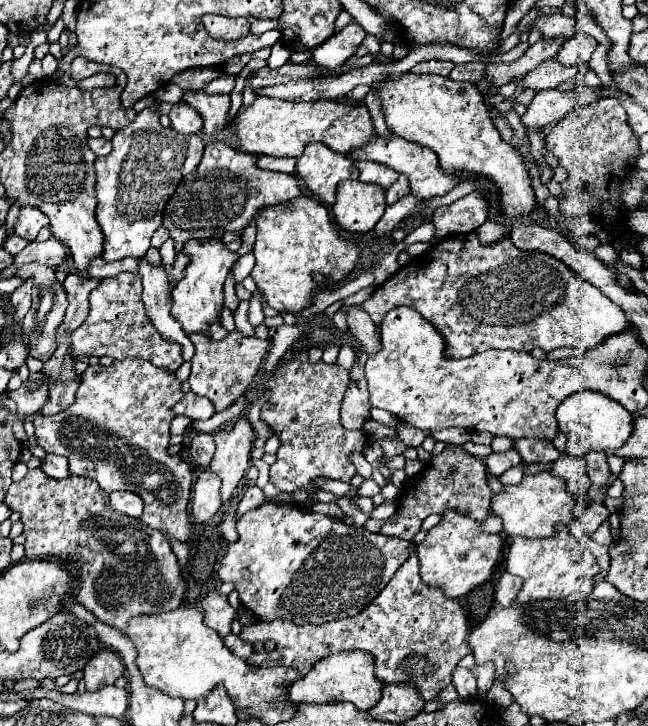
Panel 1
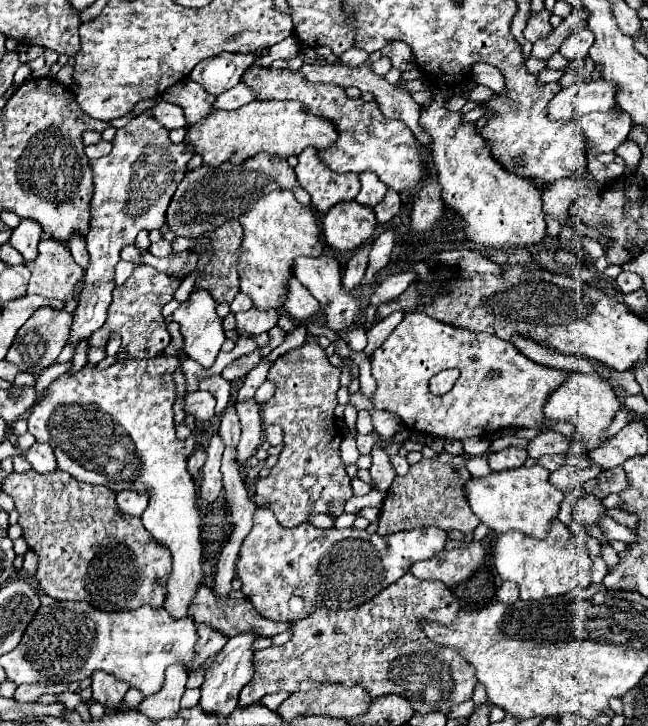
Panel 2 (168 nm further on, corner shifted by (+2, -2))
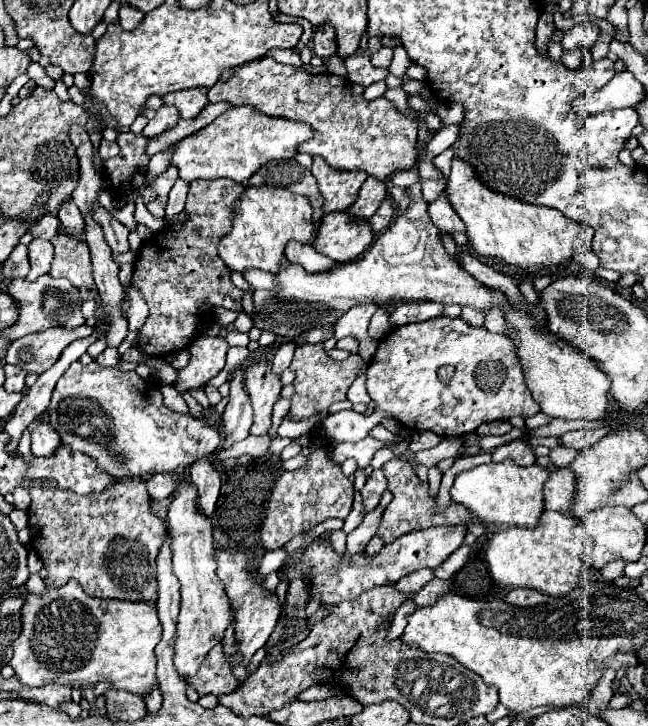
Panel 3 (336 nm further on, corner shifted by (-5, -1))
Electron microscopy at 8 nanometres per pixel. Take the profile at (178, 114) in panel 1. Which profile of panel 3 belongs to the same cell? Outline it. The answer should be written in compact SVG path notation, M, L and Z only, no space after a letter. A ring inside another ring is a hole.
M161 106L157 110L155 118L149 120L149 124L143 128L143 134L145 136L157 136L157 134L161 134L161 132L171 130L173 126L177 126L177 122L179 122L177 108L173 108L173 106Z

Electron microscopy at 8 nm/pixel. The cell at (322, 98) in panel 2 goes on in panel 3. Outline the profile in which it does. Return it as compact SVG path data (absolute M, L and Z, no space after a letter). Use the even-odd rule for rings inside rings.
M261 58L241 66L227 82L217 82L207 92L211 102L231 102L233 106L251 104L263 114L283 116L305 122L315 130L315 138L303 142L299 152L323 156L335 170L361 170L385 182L401 170L411 170L417 162L417 124L405 120L387 98L367 102L351 94L351 84L335 74L305 74L301 68Z

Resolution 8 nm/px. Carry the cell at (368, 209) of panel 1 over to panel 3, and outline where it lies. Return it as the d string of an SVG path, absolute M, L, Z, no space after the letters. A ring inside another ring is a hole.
M347 210L325 214L313 246L325 256L341 262L351 262L363 254L373 242L369 220L355 218Z

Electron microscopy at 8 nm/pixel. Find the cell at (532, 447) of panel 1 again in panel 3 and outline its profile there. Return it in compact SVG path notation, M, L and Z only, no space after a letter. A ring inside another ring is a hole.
M599 428L599 430L575 430L575 432L565 432L563 436L559 436L561 446L565 448L575 448L575 450L585 450L591 448L595 442L599 442L609 430L607 428Z

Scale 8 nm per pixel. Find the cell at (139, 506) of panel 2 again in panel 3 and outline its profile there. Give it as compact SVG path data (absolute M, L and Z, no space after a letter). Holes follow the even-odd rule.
M153 476L145 484L153 502L161 502L173 492L173 476Z

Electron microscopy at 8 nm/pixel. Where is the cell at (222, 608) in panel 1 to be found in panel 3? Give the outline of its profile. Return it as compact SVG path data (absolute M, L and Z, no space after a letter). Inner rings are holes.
M219 642L207 656L205 662L201 664L199 672L187 680L201 696L203 694L229 694L237 688L237 680L233 680L233 672L229 664L225 664L223 656L223 642Z

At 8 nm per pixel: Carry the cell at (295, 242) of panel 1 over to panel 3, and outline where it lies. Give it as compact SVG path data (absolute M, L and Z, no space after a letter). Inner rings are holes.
M245 188L241 202L235 204L235 212L235 224L219 244L219 256L233 272L243 274L251 268L259 268L277 274L283 268L285 246L289 240L301 244L311 244L315 240L309 200L285 188Z

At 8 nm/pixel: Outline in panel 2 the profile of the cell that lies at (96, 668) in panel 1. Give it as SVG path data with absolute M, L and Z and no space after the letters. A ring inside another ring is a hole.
M96 671L92 675L92 691L94 691L92 699L102 703L108 709L118 707L128 689L130 689L130 685L118 681L114 675L108 675L108 673L102 673L102 671Z

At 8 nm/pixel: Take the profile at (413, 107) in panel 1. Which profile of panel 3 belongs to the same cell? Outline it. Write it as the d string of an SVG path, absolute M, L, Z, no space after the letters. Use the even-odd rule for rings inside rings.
M453 158L447 180L449 200L457 216L465 222L469 246L489 258L499 258L507 264L519 266L525 272L551 268L567 262L577 246L579 224L565 218L555 208L521 202L513 196L491 190L477 174L477 170L461 158Z

